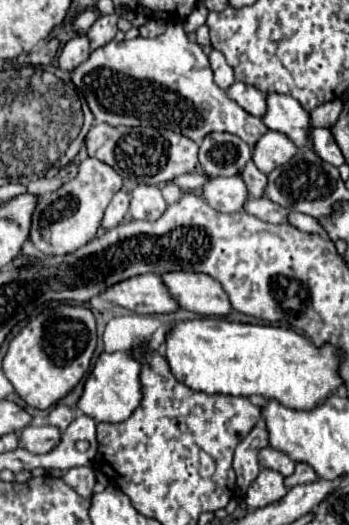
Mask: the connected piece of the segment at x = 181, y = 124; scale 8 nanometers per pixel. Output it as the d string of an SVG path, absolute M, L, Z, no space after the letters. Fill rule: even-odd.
M170 22L166 32L156 38L134 38L134 40L110 40L108 44L90 52L88 60L76 66L70 72L72 82L84 94L92 114L98 122L108 122L110 126L154 126L168 128L178 134L186 134L194 142L202 142L202 138L210 132L230 132L240 136L252 148L266 132L266 126L260 118L248 114L236 102L228 98L228 94L214 84L214 76L210 70L208 56L196 42L186 38L182 22Z

